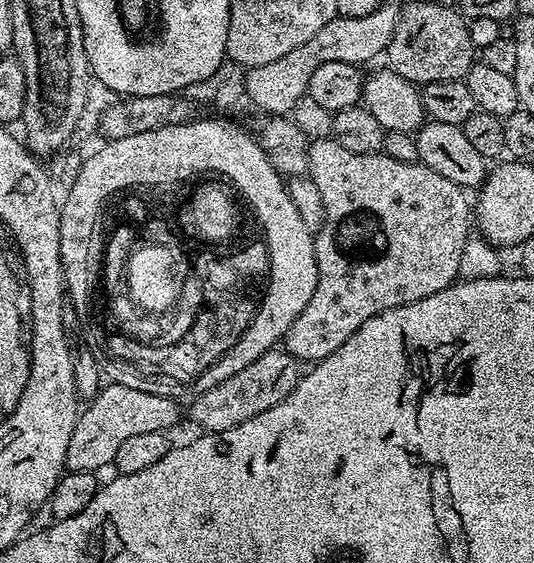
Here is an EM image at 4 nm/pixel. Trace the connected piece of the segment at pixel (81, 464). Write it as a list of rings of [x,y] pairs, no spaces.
[[[108,383],[101,386],[87,404],[88,408],[79,412],[76,428],[70,437],[70,449],[66,449],[65,468],[69,471],[90,471],[95,473],[102,465],[114,461],[118,449],[137,433],[171,432],[171,427],[182,419],[182,407],[170,397],[157,397],[154,393],[142,393],[126,385]]]

